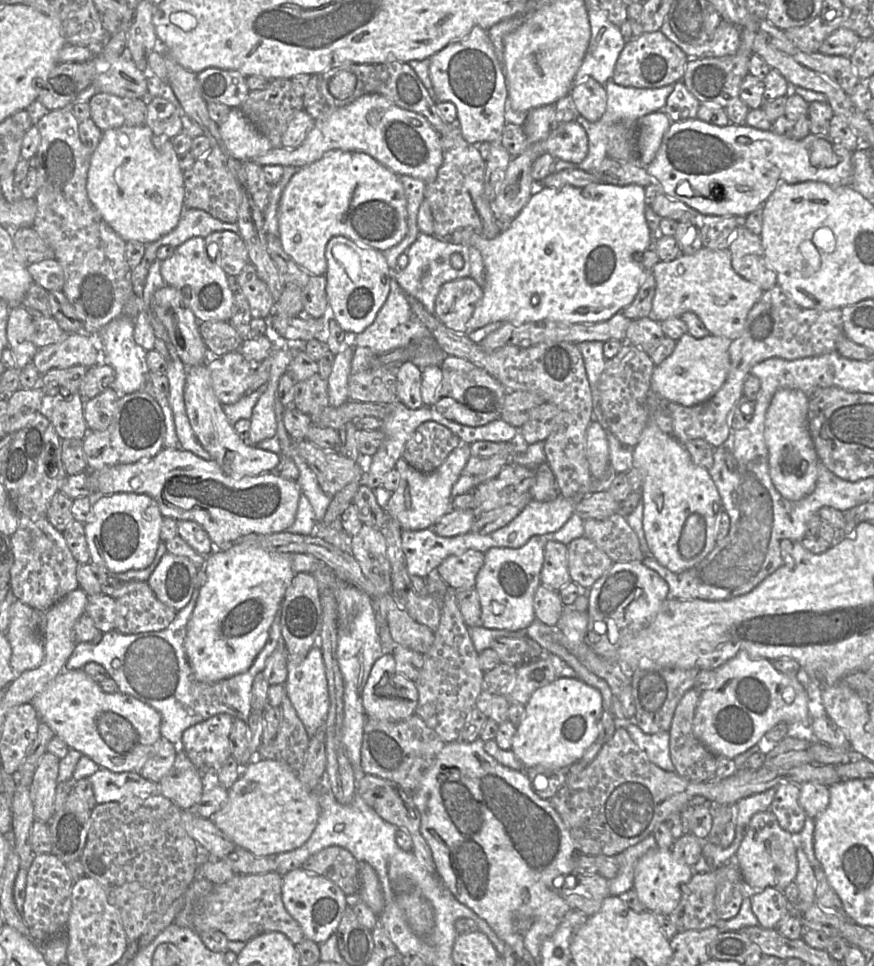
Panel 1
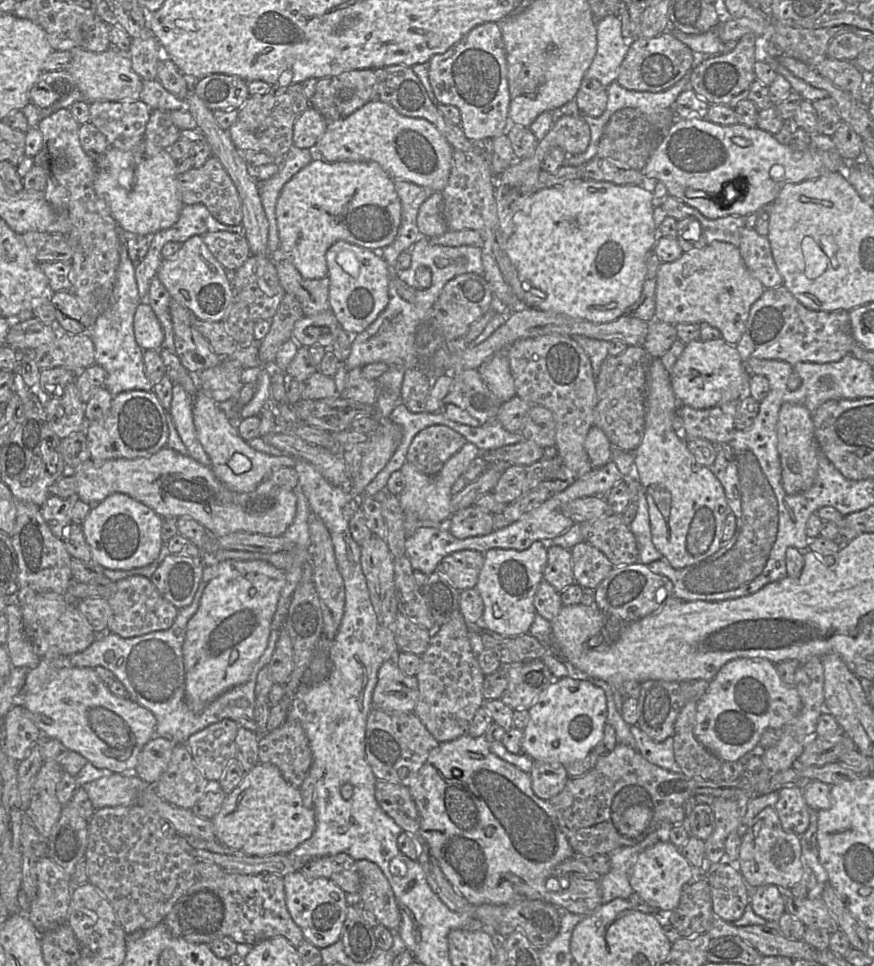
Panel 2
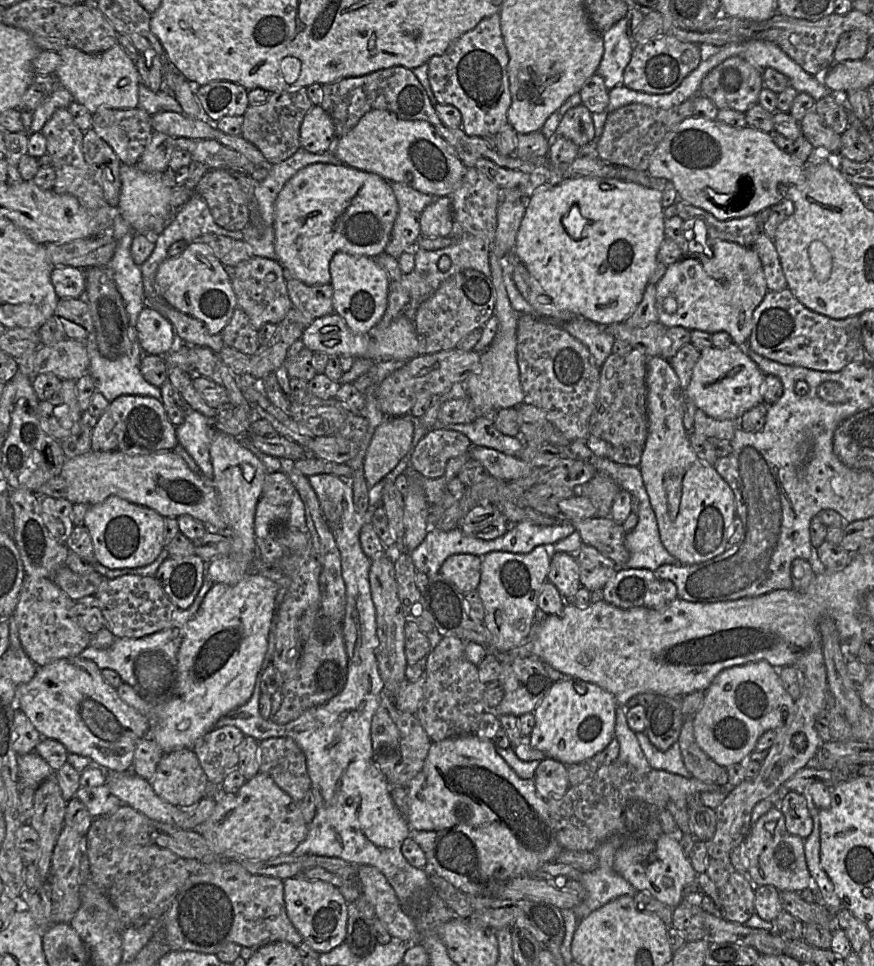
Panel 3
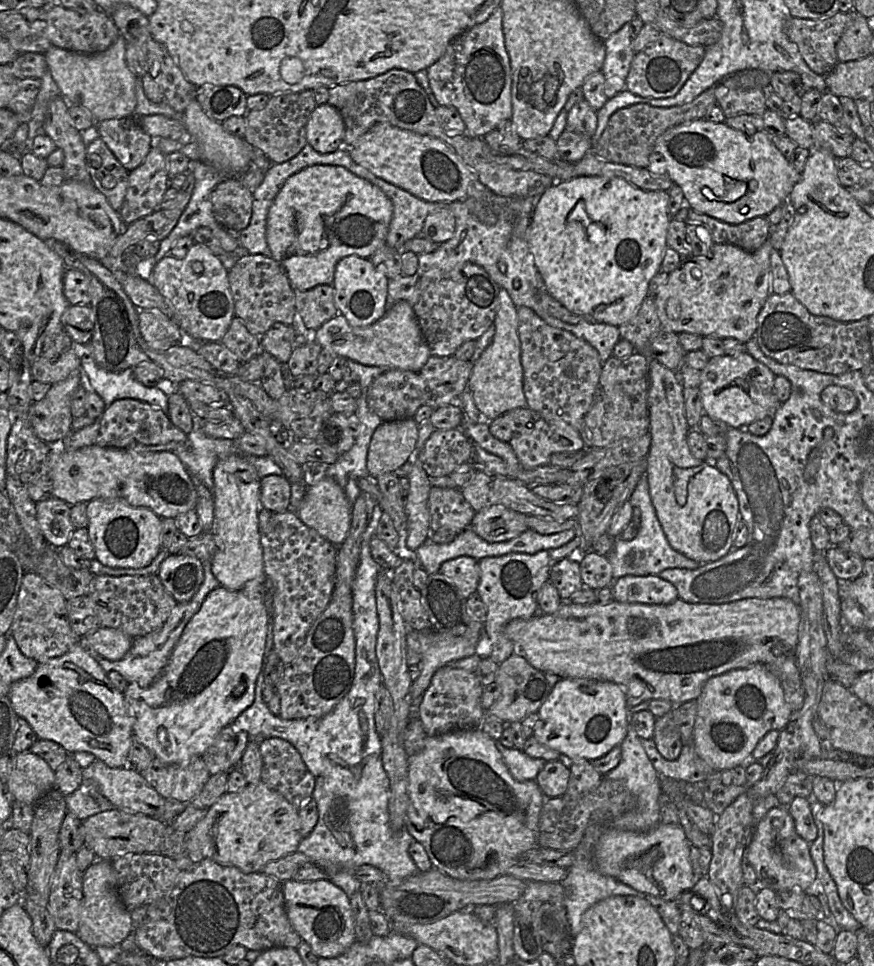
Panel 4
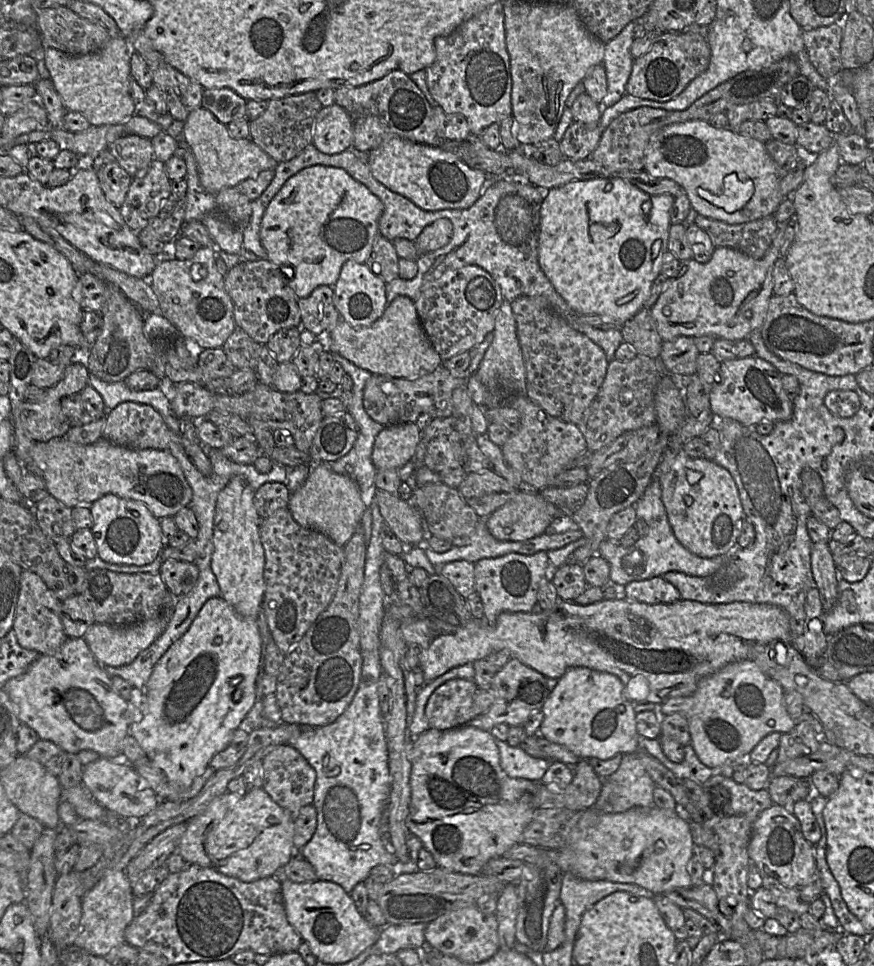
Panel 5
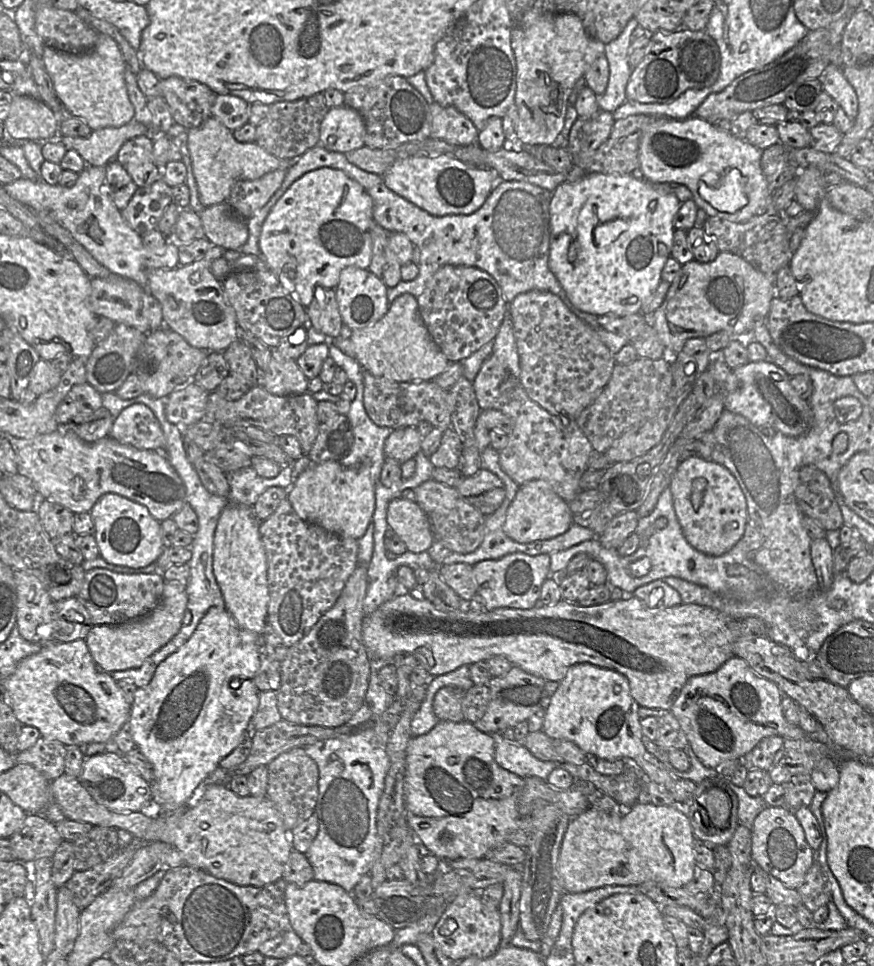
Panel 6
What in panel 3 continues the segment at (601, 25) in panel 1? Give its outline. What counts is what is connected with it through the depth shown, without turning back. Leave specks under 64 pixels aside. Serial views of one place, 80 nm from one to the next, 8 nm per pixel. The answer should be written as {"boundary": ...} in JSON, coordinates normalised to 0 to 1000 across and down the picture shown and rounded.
{"boundary":[[[714,19],[688,35],[690,58],[682,77],[689,80],[695,93],[713,87],[713,75],[722,61],[724,43],[716,29],[717,21]]]}

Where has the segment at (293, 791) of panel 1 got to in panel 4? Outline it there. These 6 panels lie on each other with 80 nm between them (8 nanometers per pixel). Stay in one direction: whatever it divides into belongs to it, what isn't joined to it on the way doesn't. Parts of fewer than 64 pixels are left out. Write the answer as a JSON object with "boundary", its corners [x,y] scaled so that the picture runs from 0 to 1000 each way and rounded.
{"boundary":[[[296,808],[270,821],[256,821],[240,834],[235,845],[212,863],[212,883],[223,893],[241,889],[279,904],[297,904],[308,892],[336,883],[346,869],[342,839]]]}

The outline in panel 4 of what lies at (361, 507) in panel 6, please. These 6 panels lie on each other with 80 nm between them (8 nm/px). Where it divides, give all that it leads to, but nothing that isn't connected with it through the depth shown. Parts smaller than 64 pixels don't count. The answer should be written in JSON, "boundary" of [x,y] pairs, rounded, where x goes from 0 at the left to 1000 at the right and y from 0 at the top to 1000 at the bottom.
{"boundary":[[[349,487],[349,512],[343,524],[338,528],[342,537],[360,548],[380,563],[390,564],[400,549],[403,524],[390,503],[376,493],[356,493],[357,488]]]}

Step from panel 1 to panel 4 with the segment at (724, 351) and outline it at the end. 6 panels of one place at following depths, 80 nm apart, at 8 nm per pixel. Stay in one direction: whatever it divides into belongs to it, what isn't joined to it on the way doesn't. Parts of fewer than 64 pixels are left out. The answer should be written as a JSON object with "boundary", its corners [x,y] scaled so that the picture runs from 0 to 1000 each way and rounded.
{"boundary":[[[856,364],[811,372],[802,384],[799,400],[807,429],[830,442],[855,443],[859,438],[883,431],[894,419],[886,406],[887,387]]]}

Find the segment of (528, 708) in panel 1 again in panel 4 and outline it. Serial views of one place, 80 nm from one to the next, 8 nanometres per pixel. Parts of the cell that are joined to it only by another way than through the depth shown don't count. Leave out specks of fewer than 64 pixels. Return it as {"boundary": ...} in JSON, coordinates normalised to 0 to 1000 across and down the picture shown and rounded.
{"boundary":[[[642,702],[630,713],[626,724],[614,736],[617,744],[610,763],[619,770],[637,776],[652,788],[678,787],[692,782],[703,772],[709,772],[720,752],[720,733],[711,712],[697,705],[674,702]]]}

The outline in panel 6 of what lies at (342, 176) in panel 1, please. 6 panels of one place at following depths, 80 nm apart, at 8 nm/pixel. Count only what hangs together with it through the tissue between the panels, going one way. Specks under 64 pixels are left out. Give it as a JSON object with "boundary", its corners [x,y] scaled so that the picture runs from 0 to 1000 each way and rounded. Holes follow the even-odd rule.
{"boundary":[[[368,173],[338,186],[317,207],[300,233],[295,254],[305,277],[350,319],[358,310],[362,297],[384,298],[391,278],[398,275],[421,278],[426,265],[427,231],[430,231],[427,227],[427,208],[418,196],[392,177]],[[331,280],[338,281],[336,288],[330,287]]]}

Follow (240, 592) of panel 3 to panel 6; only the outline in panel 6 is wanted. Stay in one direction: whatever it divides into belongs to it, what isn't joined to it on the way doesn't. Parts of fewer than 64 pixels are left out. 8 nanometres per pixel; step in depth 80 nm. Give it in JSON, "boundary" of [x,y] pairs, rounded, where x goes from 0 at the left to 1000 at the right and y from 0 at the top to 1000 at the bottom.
{"boundary":[[[241,628],[227,645],[219,659],[200,675],[195,677],[178,692],[170,708],[162,712],[157,712],[153,717],[153,725],[150,730],[149,741],[145,746],[145,754],[156,774],[172,788],[176,798],[176,808],[173,812],[174,833],[184,841],[197,841],[209,839],[217,832],[230,819],[231,811],[251,794],[253,786],[264,780],[276,768],[278,761],[287,755],[287,745],[296,731],[296,715],[291,708],[299,688],[299,660],[291,655],[283,654],[273,649],[269,641],[259,629]]]}

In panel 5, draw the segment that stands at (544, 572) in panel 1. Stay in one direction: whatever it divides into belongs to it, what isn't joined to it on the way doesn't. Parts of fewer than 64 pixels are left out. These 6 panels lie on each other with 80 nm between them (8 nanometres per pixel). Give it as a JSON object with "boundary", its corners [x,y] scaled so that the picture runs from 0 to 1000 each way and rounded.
{"boundary":[[[652,581],[635,590],[630,602],[640,619],[646,622],[656,622],[674,607],[669,601],[666,584]]]}

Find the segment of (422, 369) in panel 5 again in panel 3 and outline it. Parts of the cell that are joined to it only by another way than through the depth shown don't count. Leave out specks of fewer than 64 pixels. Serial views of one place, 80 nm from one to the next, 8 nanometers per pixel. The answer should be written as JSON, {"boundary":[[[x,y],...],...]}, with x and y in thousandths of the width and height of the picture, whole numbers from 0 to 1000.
{"boundary":[[[379,324],[358,331],[348,341],[344,352],[348,358],[358,364],[368,363],[376,369],[419,371],[429,375],[467,374],[479,366],[475,334],[463,327],[452,330],[442,340],[434,340],[429,336],[419,345],[406,345],[398,340],[389,326]]]}

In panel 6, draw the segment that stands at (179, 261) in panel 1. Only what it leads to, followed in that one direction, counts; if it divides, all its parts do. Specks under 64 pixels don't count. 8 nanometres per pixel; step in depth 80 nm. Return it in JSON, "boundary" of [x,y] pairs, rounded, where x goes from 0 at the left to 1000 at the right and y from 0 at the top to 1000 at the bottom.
{"boundary":[[[245,254],[228,270],[201,277],[181,277],[170,285],[167,296],[162,296],[183,314],[188,336],[206,346],[219,358],[235,363],[255,364],[272,351],[269,322],[256,305],[254,292],[241,282],[243,271],[254,266],[257,260],[255,256]]]}

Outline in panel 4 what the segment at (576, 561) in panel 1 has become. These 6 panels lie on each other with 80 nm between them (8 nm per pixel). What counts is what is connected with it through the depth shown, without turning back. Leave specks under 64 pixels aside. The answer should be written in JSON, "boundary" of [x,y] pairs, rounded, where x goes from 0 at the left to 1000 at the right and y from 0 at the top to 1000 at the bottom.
{"boundary":[[[674,570],[668,573],[662,586],[667,608],[685,611],[701,601],[700,586],[693,576]]]}

